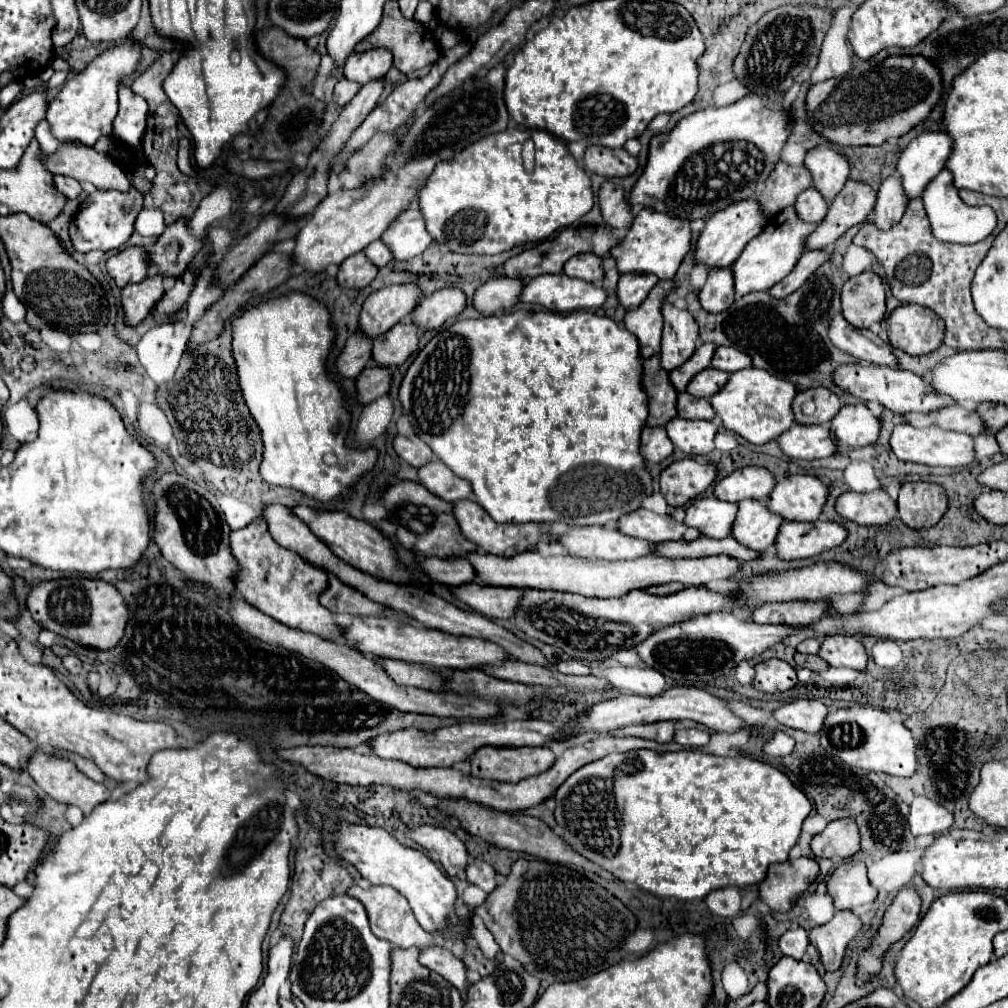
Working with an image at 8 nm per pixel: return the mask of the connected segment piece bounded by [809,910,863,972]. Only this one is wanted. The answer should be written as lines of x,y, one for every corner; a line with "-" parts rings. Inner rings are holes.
839,910
827,924
809,932
811,944
819,950
821,962
827,970
839,970
849,942
861,932
863,922
849,910

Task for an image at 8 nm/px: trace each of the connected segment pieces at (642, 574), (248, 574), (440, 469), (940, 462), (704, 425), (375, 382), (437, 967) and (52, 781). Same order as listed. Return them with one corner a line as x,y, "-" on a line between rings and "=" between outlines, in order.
469,552
465,558
471,562
475,574
481,582
491,586
505,586
505,588
535,588
535,590
565,590
581,596
593,598
619,598
631,590
649,588
653,584
667,584
667,582
681,582
685,586
699,586
711,580
731,578
741,570
741,562
737,558
729,558
725,554
707,556
697,560
671,560
659,556
643,556
637,560
587,560
575,556
547,556
543,558
537,552
517,552
513,558
501,558
493,554
479,554
=
263,518
253,520
247,528
231,532
231,554
239,564
233,582
235,592
251,606
289,628
313,632
327,640
337,640
341,636
341,626
333,622
331,612
317,600
327,586
327,574
321,568
313,568
299,554
293,554
293,550
279,546
267,532
267,522
=
433,460
427,462
425,466
421,466
417,470
421,484
435,496
441,496
441,500
445,502
457,502
467,498
467,494
471,492
471,486
467,480
455,476
441,460
=
909,424
895,426
891,434
891,450
903,462
915,462
915,464
925,464
925,466
959,468
959,466
969,466
975,460
973,438
969,434
949,432
937,426
925,426
925,428
913,428
=
673,418
665,426
669,440
687,456
705,456
715,444
713,436
717,434
717,424
709,420
683,420
=
369,364
357,378
357,386
355,386
359,406
371,404
375,398
387,394
389,388
391,388
391,370
=
441,946
425,948
425,950
421,950
419,962
423,966
429,966
433,972
441,974
461,994
467,992
467,988
469,988
469,984
467,984
467,968
465,968
463,960
459,960
449,948
441,948
=
41,752
41,754
35,754
35,756
33,756
33,760
29,762
27,770
29,770
29,774
33,776
33,780
37,782
37,786
39,786
49,798
53,798
55,802
61,802
61,804
65,804
65,806
77,806
77,808
81,808
81,812
83,812
85,816
89,816
91,810
93,810
97,804
101,804
101,802
105,802
105,800
111,798
111,792
107,790
105,784
97,784
97,782
85,778
85,776
75,768
75,764
69,762
69,760
61,760
61,758
55,758
55,756
47,756
47,754

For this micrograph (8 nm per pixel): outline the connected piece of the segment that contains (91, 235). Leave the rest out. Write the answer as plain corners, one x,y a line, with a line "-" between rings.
131,186
127,192
95,190
93,194
89,194
89,198
83,202
81,210
73,218
73,226
69,230
73,248
83,254
89,250
103,250
103,252
117,250
133,234
133,222
141,212
141,208
143,208
143,194
135,186

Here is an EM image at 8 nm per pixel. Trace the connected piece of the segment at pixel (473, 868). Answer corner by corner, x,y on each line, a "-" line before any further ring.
473,860
467,866
467,880
471,884
481,886
487,894
493,892
497,888
497,872
491,864
487,864
485,860

